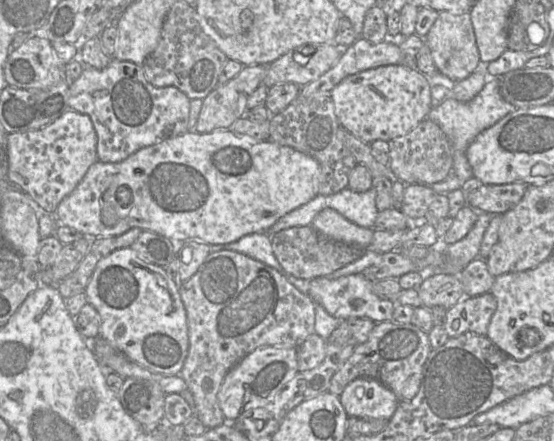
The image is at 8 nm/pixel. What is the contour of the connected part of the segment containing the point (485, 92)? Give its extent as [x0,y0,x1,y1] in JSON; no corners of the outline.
[427,78,517,185]

